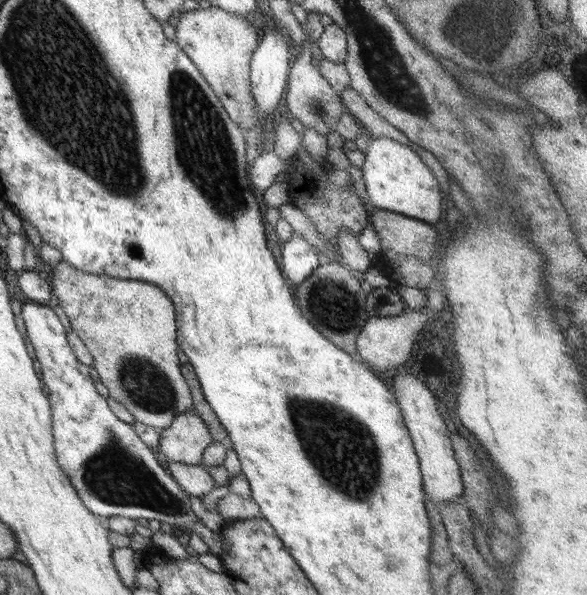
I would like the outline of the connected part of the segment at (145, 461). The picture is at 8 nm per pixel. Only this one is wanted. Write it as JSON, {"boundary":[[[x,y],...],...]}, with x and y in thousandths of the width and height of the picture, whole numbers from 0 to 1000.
{"boundary":[[[56,508],[37,511],[36,534],[43,546],[46,571],[60,590],[60,605],[66,608],[70,644],[80,655],[78,667],[87,689],[90,753],[101,783],[109,797],[118,797],[118,810],[140,840],[145,854],[175,874],[187,867],[208,867],[230,874],[269,874],[284,877],[293,887],[308,887],[322,896],[332,896],[354,918],[353,928],[370,934],[376,924],[371,896],[358,892],[336,876],[336,869],[322,850],[320,830],[308,825],[308,818],[295,808],[291,797],[284,797],[261,768],[261,760],[250,753],[230,729],[225,713],[201,706],[186,689],[181,672],[158,650],[158,639],[152,634],[150,618],[131,607],[114,576],[111,555],[89,521],[89,511],[68,513]]]}

